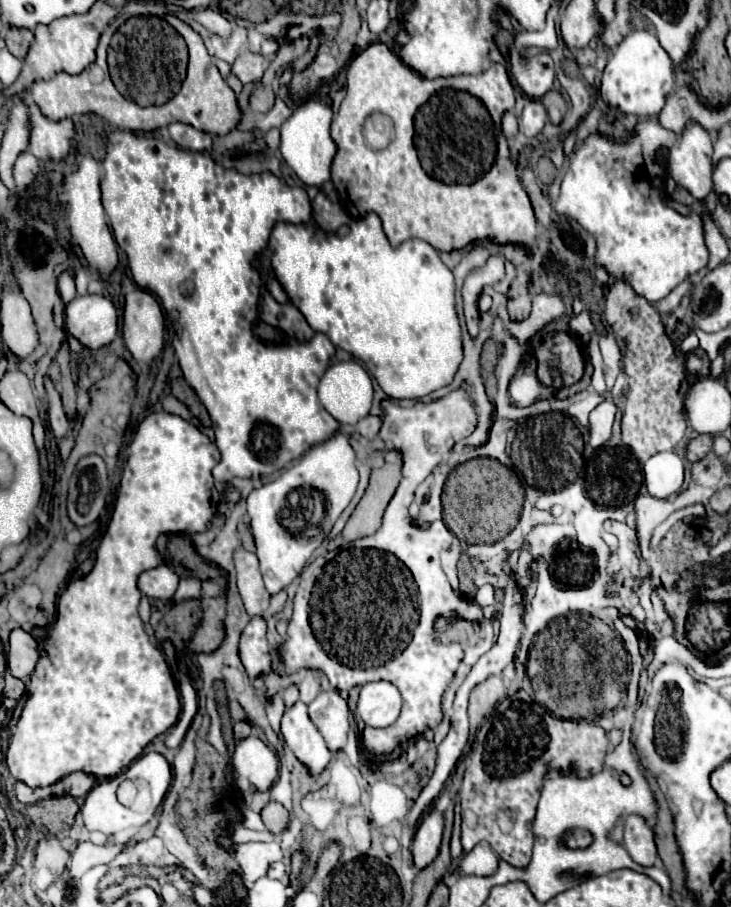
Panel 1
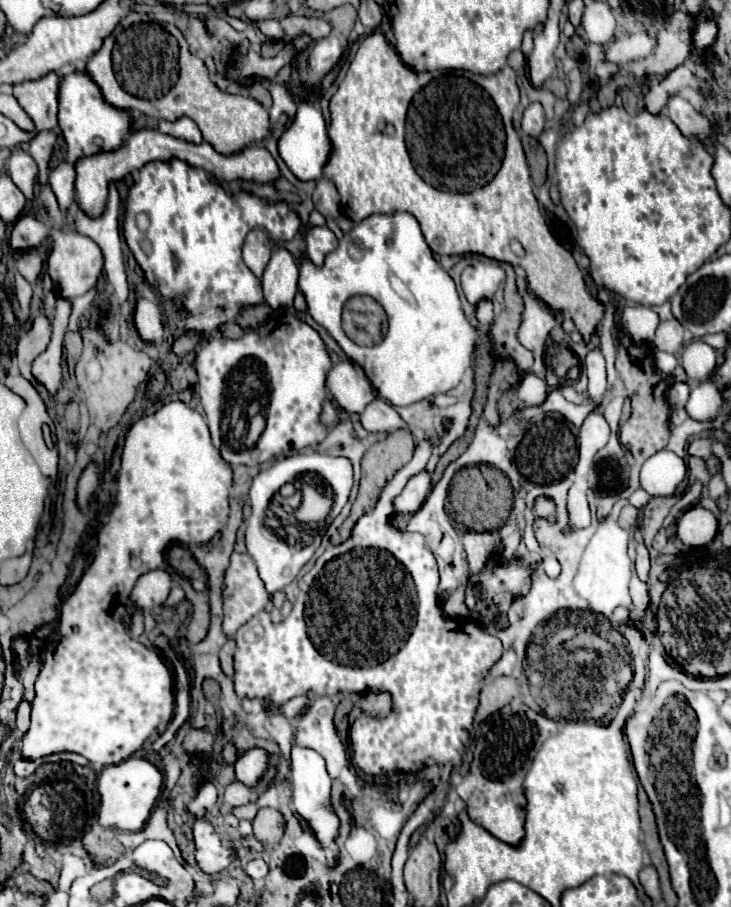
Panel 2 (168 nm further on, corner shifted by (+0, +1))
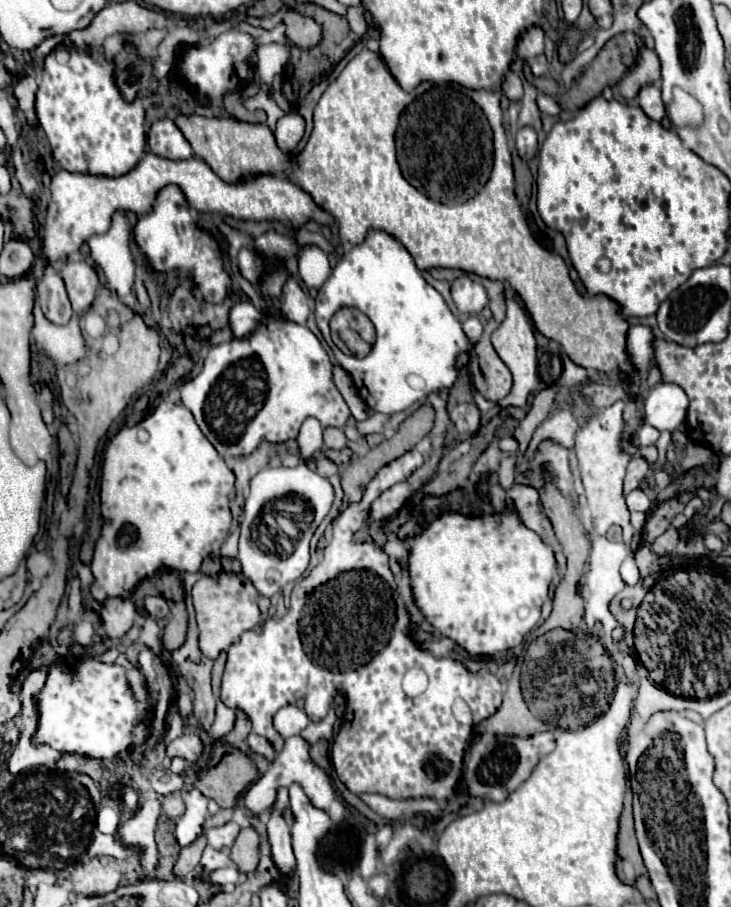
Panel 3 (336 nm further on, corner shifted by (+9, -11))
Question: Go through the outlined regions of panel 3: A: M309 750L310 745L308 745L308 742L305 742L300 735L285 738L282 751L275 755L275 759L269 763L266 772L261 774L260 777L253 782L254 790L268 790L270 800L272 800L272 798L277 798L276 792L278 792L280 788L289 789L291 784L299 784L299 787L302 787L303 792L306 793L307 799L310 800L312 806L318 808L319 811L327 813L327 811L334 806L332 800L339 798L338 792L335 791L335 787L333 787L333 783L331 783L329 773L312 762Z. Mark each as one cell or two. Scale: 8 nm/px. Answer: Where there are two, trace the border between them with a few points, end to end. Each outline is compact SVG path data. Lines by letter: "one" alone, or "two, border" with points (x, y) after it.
A: one

